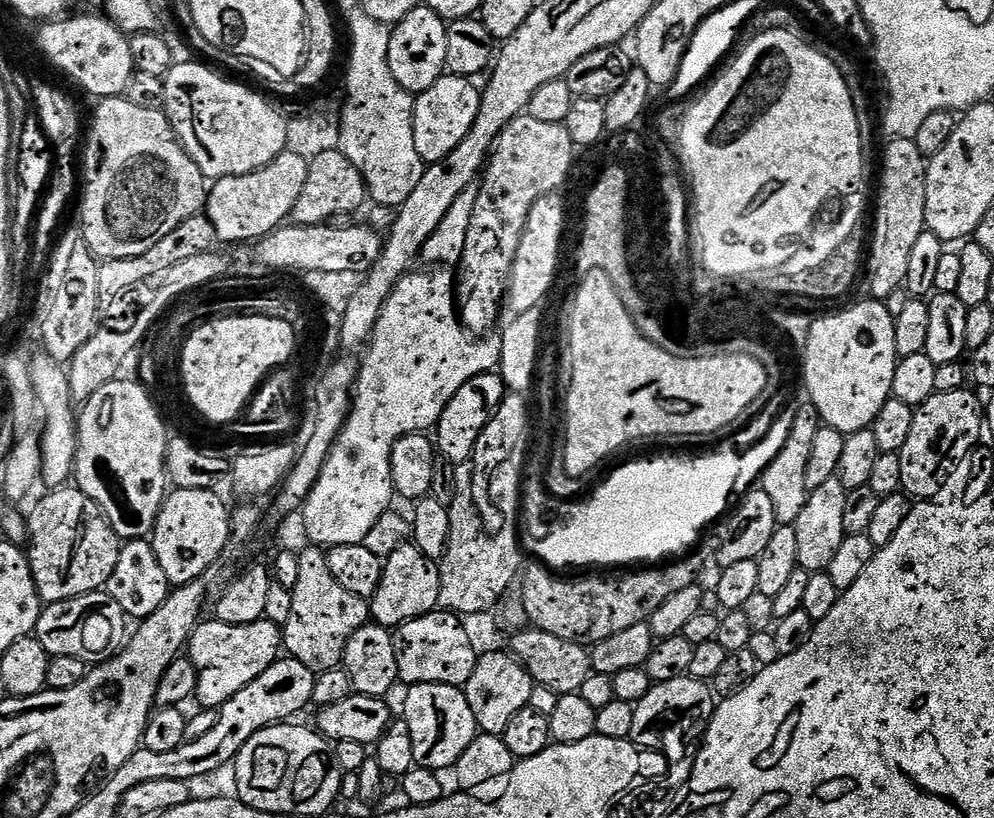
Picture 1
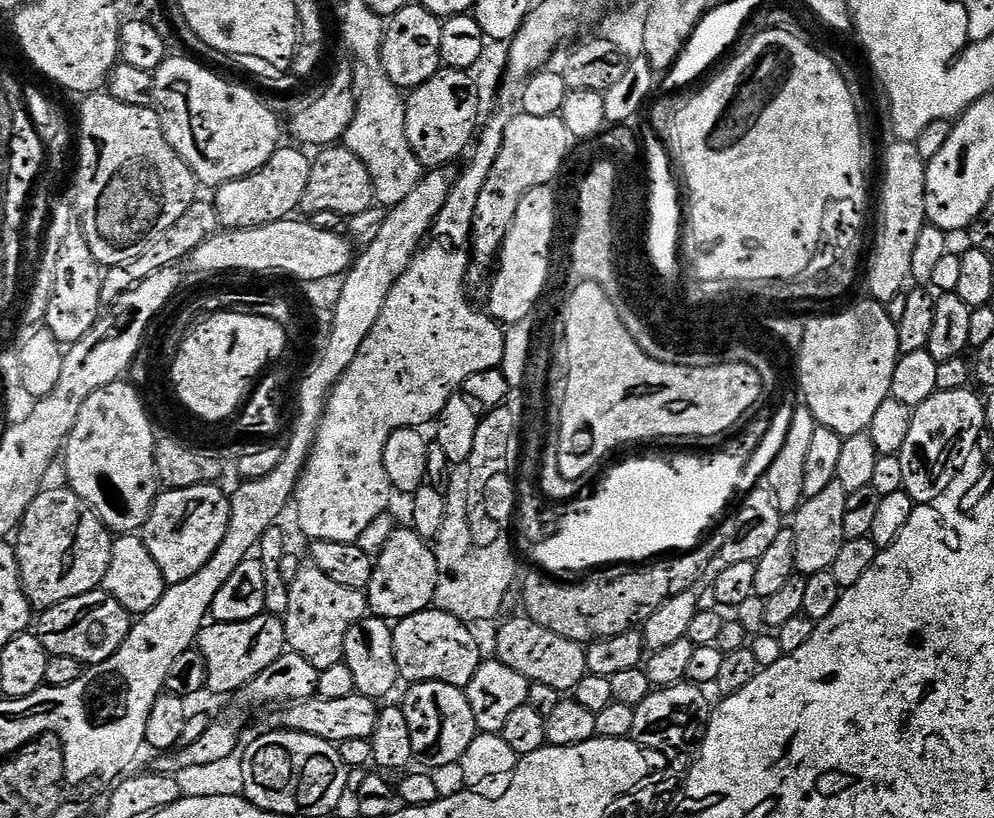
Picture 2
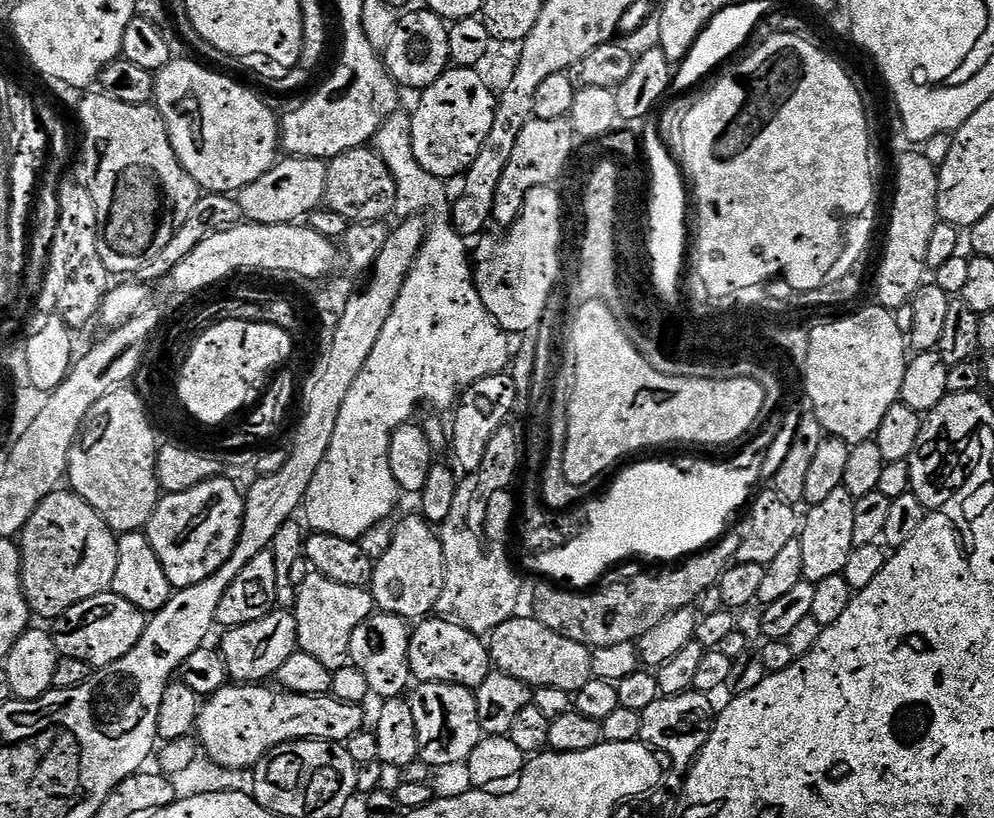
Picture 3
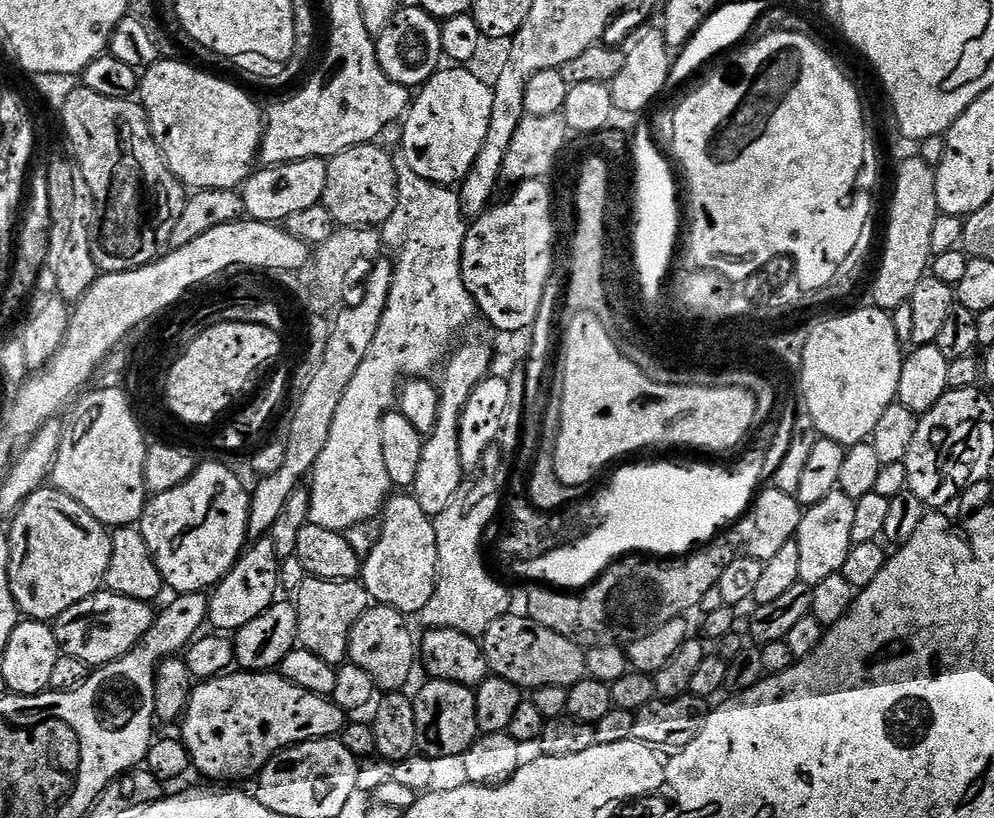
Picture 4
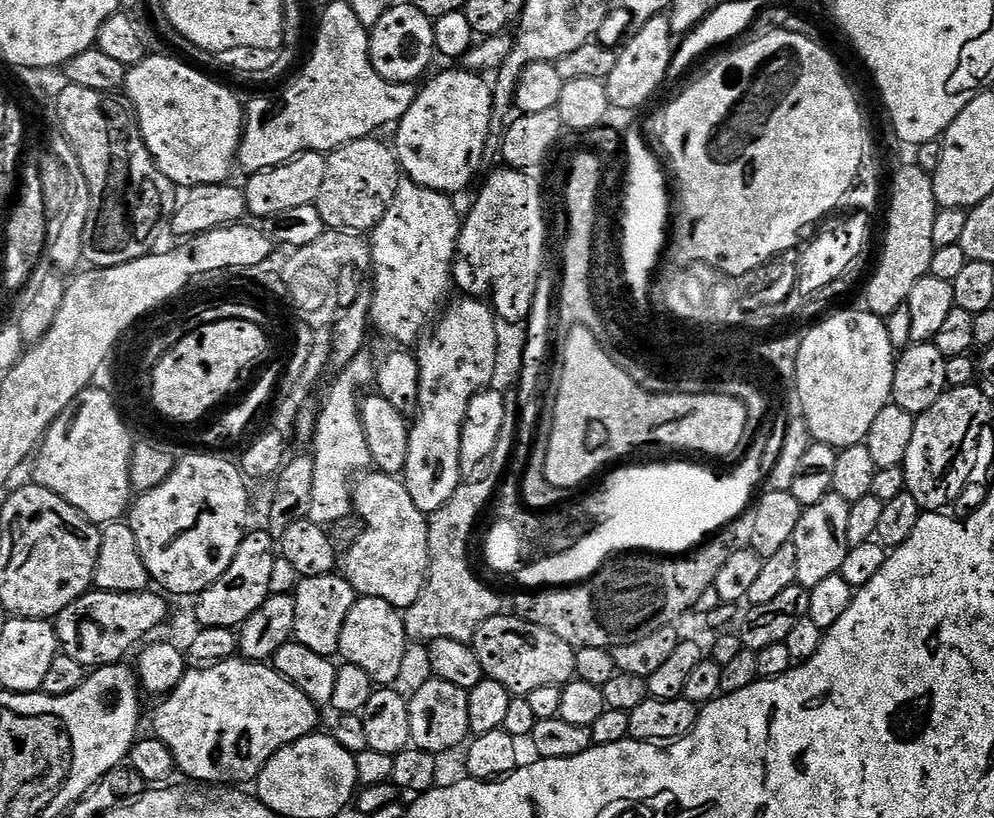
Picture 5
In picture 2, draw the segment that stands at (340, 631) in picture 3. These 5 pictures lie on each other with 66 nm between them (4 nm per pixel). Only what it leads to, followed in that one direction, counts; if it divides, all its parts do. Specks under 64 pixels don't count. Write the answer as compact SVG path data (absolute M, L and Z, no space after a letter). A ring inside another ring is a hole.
M311 562L300 567L298 578L289 583L288 589L290 606L282 618L287 647L306 658L320 673L330 670L330 666L338 666L344 659L346 636L359 620L369 615L367 595L361 589L334 582L330 574Z

